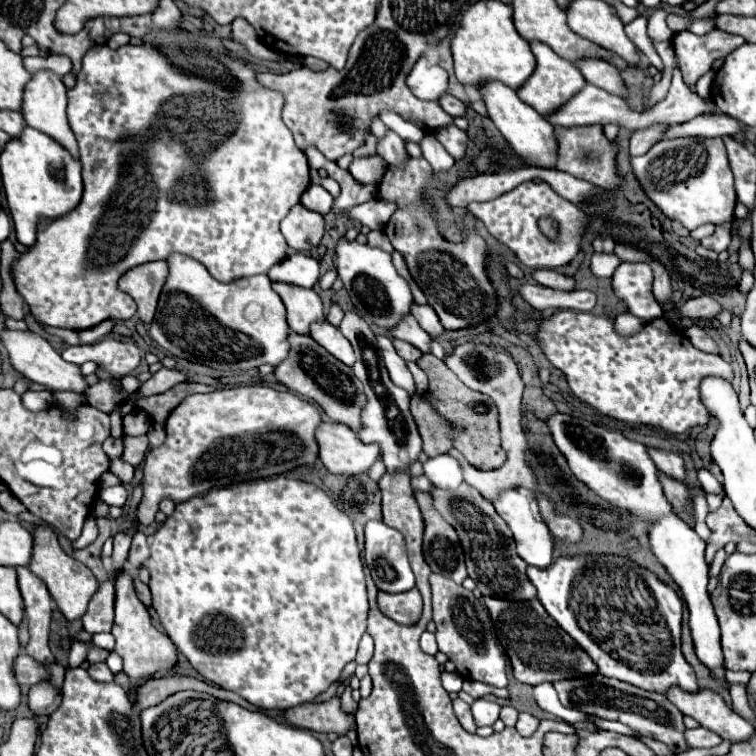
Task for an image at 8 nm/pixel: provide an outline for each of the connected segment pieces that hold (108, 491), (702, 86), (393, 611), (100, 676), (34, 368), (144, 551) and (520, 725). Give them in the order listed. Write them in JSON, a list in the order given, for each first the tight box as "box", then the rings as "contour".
[{"box":[99,485,129,507],"contour":[[[115,485],[115,487],[103,487],[99,491],[99,497],[107,505],[119,505],[119,507],[123,507],[127,503],[129,493],[127,493],[127,489],[123,485]]]},{"box":[695,71,715,97],"contour":[[[707,71],[707,73],[701,75],[701,79],[695,83],[695,91],[699,91],[701,97],[709,97],[709,87],[711,87],[713,77],[715,77],[715,71]]]},{"box":[379,589,423,625],"contour":[[[417,589],[405,593],[379,593],[379,609],[399,625],[413,625],[421,617],[423,601]]]},{"box":[89,663,113,681],"contour":[[[93,663],[89,667],[89,675],[95,679],[95,681],[113,681],[113,673],[111,669],[107,667],[107,663]]]},{"box":[1,329,87,393],"contour":[[[5,329],[1,333],[1,343],[9,353],[11,365],[15,371],[19,371],[23,377],[29,377],[33,383],[41,383],[47,385],[55,391],[77,391],[77,393],[85,393],[87,391],[87,381],[85,377],[81,377],[79,373],[79,365],[67,363],[63,361],[63,357],[39,335],[31,333],[31,331],[13,331],[13,329]]]},{"box":[129,531,149,569],"contour":[[[139,531],[139,533],[133,537],[133,543],[131,543],[131,551],[129,551],[129,565],[131,565],[133,569],[139,569],[139,567],[143,567],[143,565],[145,565],[147,557],[149,557],[147,537],[145,537],[145,533],[141,533],[141,531]]]},{"box":[515,713,539,737],"contour":[[[521,713],[515,727],[517,727],[517,731],[519,731],[523,737],[529,737],[529,735],[535,733],[537,725],[539,725],[539,719],[535,719],[535,717],[529,715],[529,713]]]}]

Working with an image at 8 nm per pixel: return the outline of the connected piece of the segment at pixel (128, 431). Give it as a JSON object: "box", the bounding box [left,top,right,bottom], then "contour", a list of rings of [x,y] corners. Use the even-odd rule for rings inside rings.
{"box":[123,411,149,435],"contour":[[[133,411],[127,417],[123,417],[123,433],[125,435],[143,435],[149,429],[149,419],[141,411]]]}

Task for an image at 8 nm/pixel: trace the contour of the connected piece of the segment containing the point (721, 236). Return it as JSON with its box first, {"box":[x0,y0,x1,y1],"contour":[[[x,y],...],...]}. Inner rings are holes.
{"box":[701,223,733,253],"contour":[[[725,223],[725,227],[715,227],[715,233],[711,237],[705,237],[701,241],[701,245],[707,247],[707,249],[713,249],[717,253],[725,251],[731,243],[731,229],[733,229],[731,223]]]}

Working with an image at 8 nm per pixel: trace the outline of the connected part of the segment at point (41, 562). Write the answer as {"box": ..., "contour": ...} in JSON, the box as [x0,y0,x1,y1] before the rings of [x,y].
{"box":[29,525,99,621],"contour":[[[37,525],[35,531],[33,531],[33,559],[29,561],[29,569],[31,569],[33,575],[37,575],[41,581],[45,581],[51,599],[55,599],[59,611],[69,621],[83,617],[83,613],[87,611],[89,599],[99,589],[99,583],[97,583],[95,575],[83,563],[69,557],[61,549],[61,545],[57,541],[57,533],[49,525]]]}

